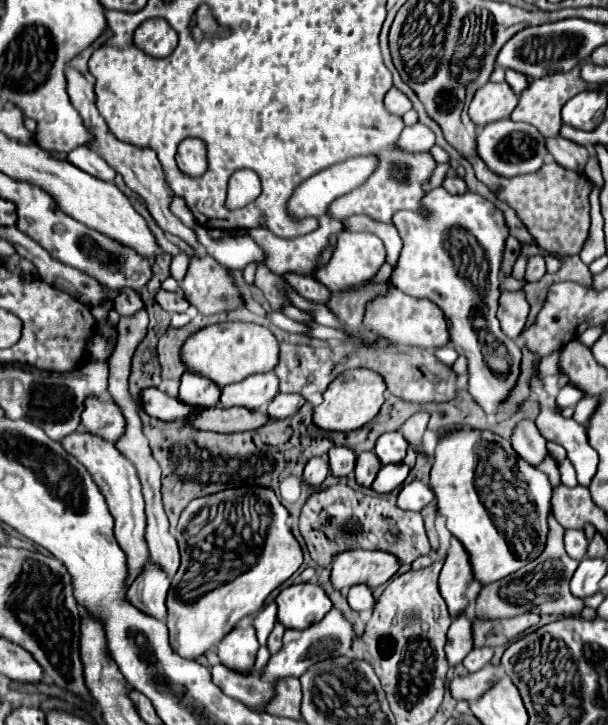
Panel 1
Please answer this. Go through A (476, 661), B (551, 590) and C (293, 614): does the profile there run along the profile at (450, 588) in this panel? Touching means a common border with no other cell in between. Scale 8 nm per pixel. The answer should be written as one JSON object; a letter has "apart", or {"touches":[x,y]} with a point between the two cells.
{"A":"apart","B":{"touches":[476,596]},"C":"apart"}

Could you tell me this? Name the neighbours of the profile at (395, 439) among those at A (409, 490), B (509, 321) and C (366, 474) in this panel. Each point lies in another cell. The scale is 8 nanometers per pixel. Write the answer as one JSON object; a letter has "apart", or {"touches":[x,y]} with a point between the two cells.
{"A":"apart","B":"apart","C":{"touches":[377,457]}}

